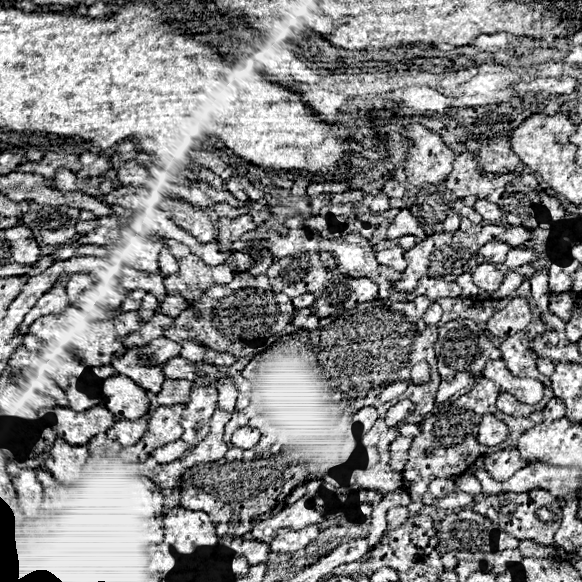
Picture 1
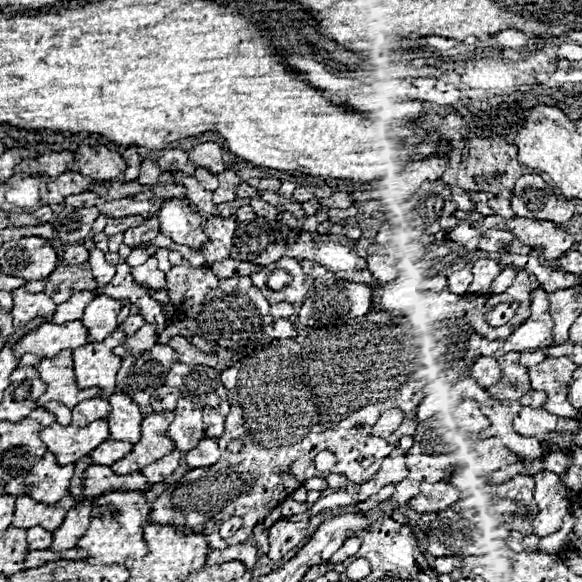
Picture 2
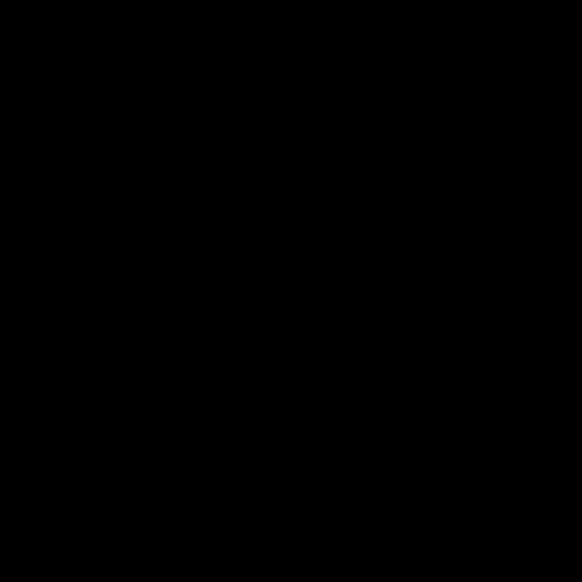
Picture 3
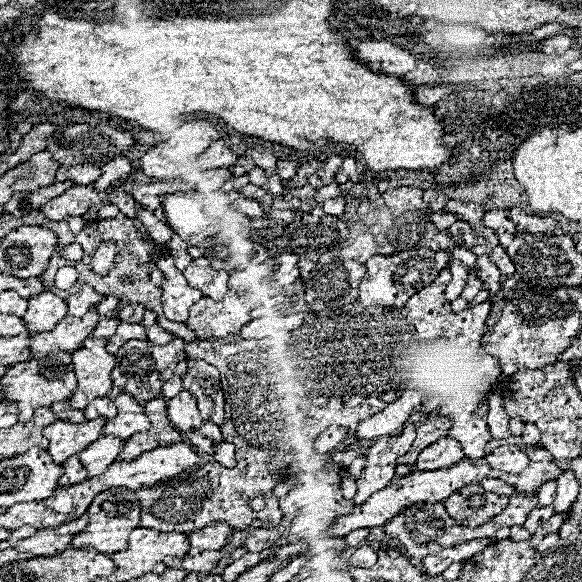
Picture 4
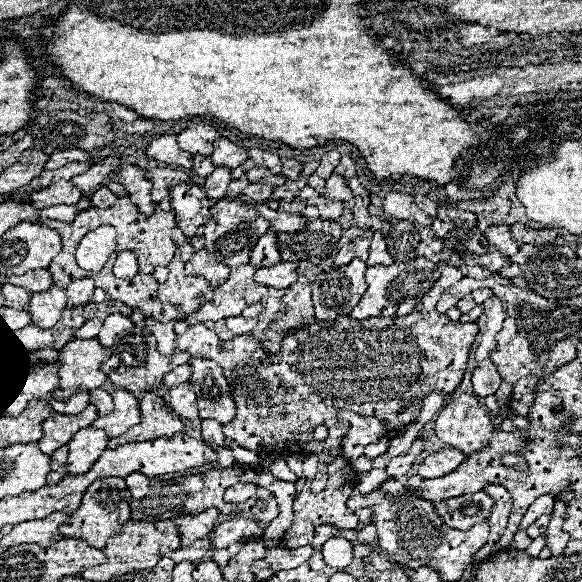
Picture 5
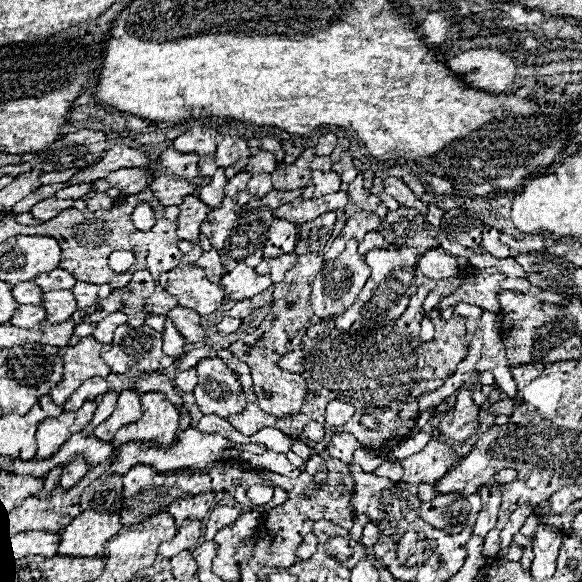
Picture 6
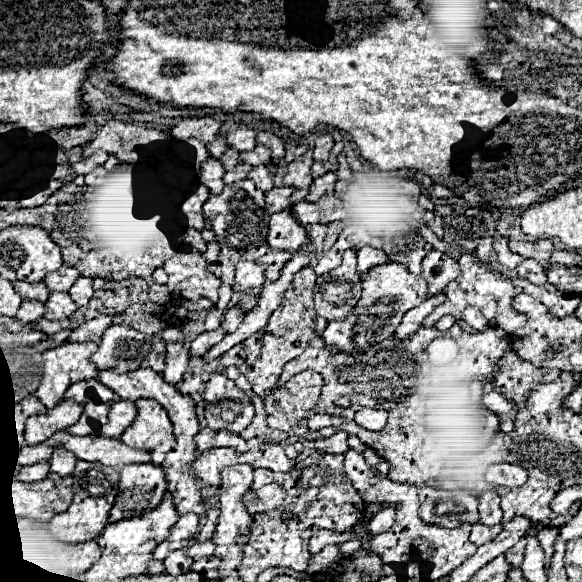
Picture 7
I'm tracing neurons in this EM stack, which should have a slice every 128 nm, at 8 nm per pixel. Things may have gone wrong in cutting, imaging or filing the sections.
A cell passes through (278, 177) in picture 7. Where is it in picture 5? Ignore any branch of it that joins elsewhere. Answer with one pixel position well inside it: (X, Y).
(288, 193)

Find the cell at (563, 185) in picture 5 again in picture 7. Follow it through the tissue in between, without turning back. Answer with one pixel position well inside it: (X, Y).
(574, 216)

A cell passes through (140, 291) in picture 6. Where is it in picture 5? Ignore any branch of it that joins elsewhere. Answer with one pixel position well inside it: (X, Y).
(93, 311)

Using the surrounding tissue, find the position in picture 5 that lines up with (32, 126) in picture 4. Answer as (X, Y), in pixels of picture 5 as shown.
(30, 119)

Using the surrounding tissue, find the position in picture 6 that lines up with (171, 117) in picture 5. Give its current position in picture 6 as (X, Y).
(170, 127)

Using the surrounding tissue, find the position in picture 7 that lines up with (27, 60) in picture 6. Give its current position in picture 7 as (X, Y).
(11, 29)

